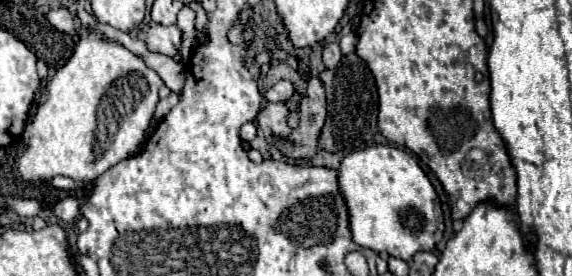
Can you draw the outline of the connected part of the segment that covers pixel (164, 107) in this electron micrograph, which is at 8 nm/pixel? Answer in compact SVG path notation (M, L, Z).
M172 92L164 102L160 102L160 104L158 104L158 108L156 108L156 118L158 118L158 120L160 120L160 118L164 118L164 116L166 116L166 114L176 106L176 104L178 104L178 94L174 94L174 92Z

